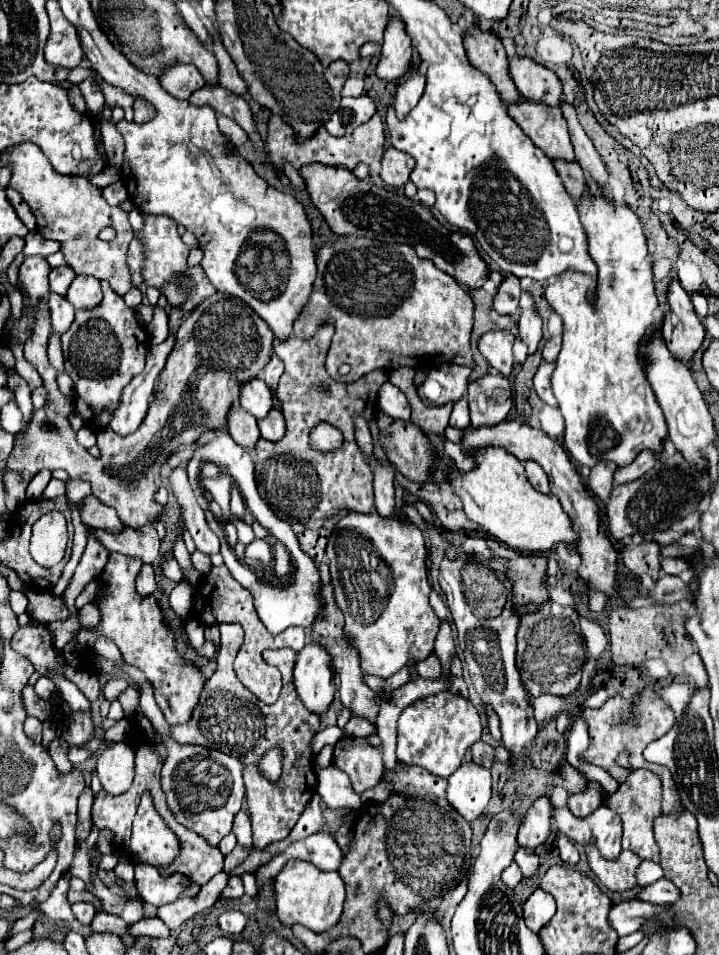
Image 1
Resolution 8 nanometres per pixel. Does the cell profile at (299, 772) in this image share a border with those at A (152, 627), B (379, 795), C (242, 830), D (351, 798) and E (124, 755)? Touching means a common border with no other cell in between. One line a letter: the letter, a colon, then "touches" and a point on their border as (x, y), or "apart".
A: touches (194, 707)
B: apart
C: touches (251, 827)
D: touches (316, 779)
E: apart

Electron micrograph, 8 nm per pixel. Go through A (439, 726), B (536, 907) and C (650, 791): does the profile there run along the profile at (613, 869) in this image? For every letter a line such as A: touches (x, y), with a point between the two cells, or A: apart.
A: apart
B: apart
C: touches (633, 852)

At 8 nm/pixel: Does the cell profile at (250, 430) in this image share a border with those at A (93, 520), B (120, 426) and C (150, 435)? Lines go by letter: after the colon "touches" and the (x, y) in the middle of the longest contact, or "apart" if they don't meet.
A: apart
B: apart
C: touches (228, 411)

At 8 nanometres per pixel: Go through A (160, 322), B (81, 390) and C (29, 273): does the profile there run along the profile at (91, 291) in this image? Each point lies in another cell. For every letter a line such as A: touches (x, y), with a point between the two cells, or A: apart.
A: apart
B: touches (100, 301)
C: apart

